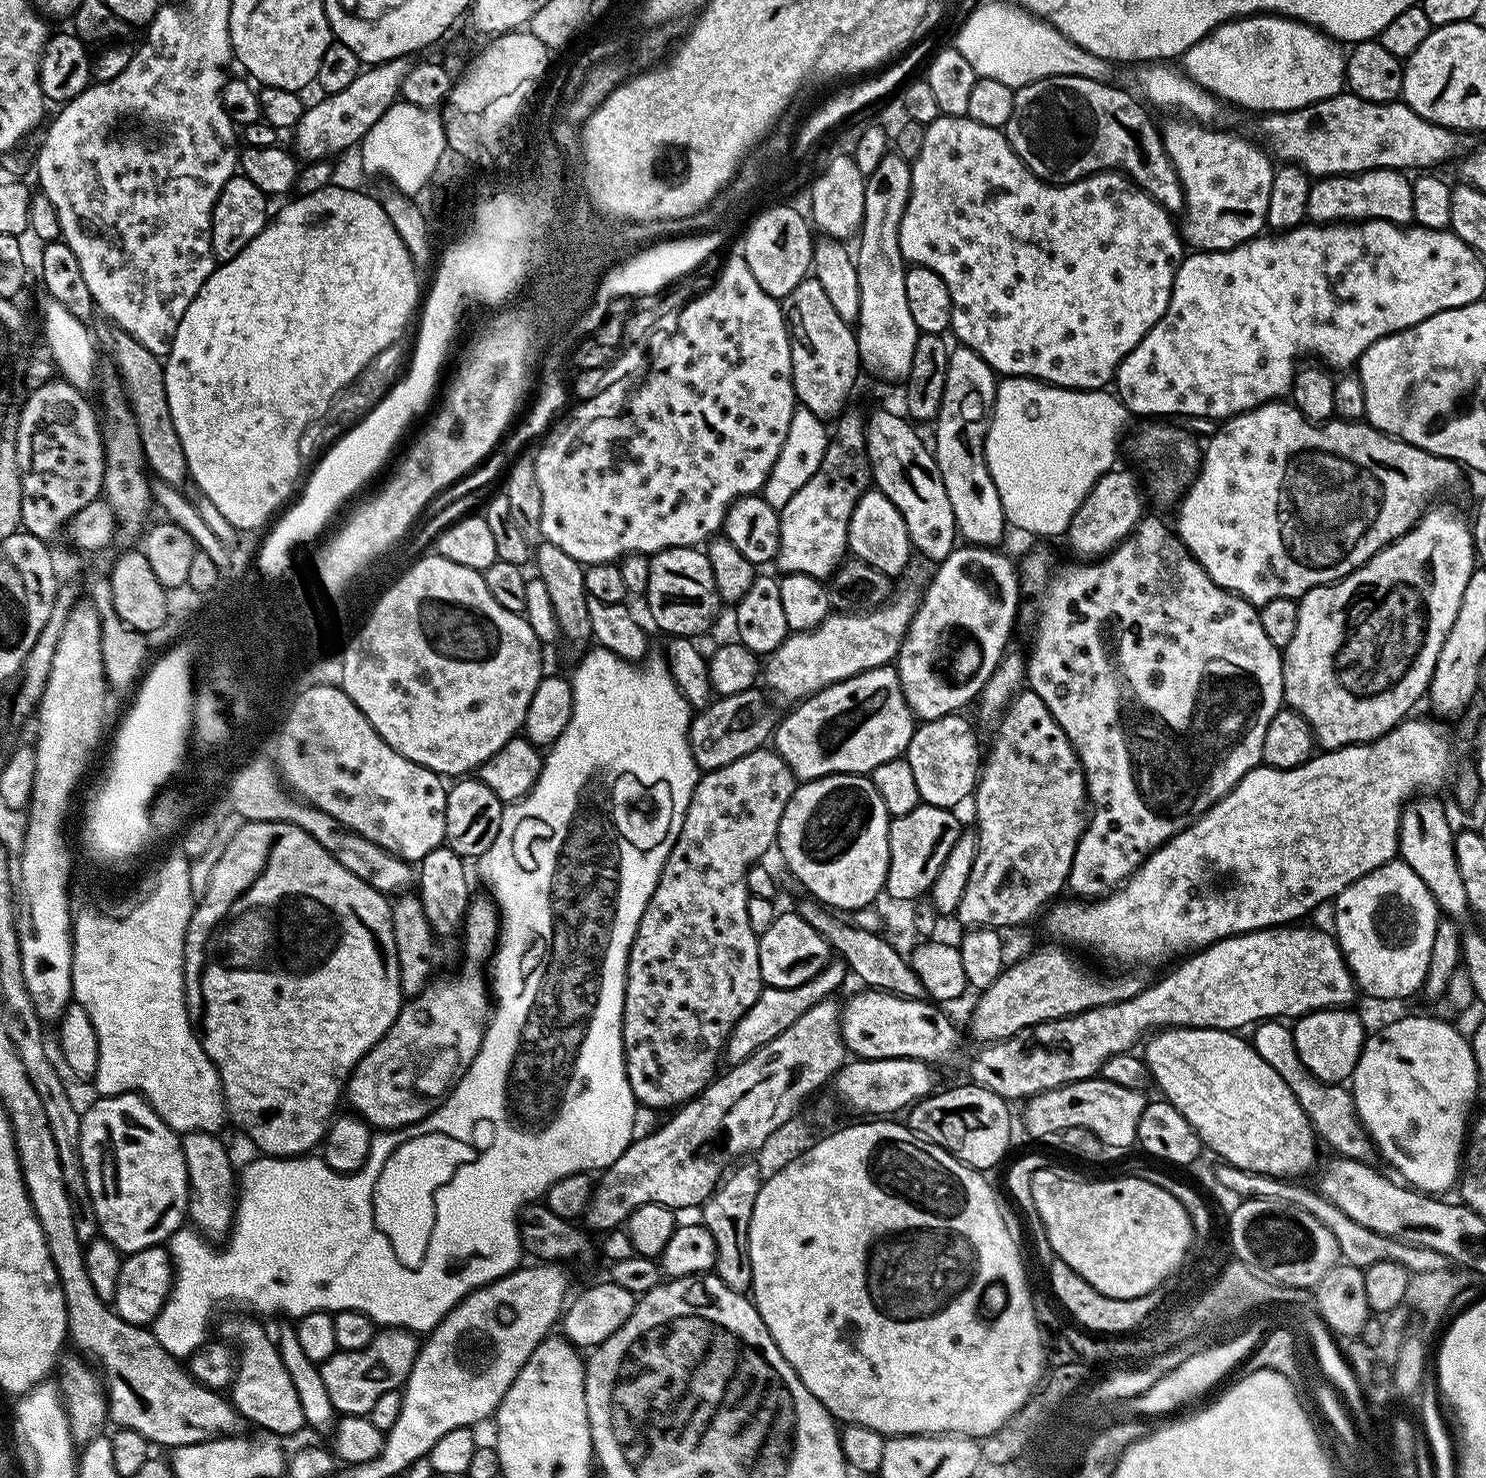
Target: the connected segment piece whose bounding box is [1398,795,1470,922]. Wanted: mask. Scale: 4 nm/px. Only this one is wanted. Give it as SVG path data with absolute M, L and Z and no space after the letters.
M1417 795L1405 803L1400 813L1400 847L1399 859L1426 882L1430 894L1436 899L1436 907L1441 913L1460 922L1470 909L1466 898L1466 886L1462 886L1462 874L1458 874L1456 861L1456 841L1454 831L1448 825L1448 816L1436 800L1428 796Z

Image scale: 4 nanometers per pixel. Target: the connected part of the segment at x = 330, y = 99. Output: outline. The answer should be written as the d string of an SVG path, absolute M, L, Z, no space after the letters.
M407 59L388 60L385 64L374 64L365 67L346 86L346 90L327 93L317 104L309 103L302 118L294 129L296 148L294 152L301 161L328 160L347 148L355 149L364 136L386 114L391 104L397 103L402 78L406 78L410 64Z

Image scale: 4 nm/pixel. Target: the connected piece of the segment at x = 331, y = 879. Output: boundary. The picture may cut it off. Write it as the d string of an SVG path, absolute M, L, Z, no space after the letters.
M251 822L241 823L241 828L232 836L232 841L224 848L224 853L216 860L216 865L212 868L212 877L208 880L208 889L204 892L204 897L199 897L198 903L193 907L190 926L186 936L186 946L184 947L184 993L188 999L188 1011L193 1021L198 1022L198 1035L200 1043L204 1045L206 1054L212 1059L212 1064L218 1070L220 1075L220 1086L224 1089L224 1103L226 1105L227 1115L252 1139L252 1144L263 1155L279 1156L281 1158L291 1158L302 1156L313 1151L312 1148L321 1143L324 1137L328 1135L328 1125L332 1123L337 1115L336 1103L341 1103L342 1093L345 1091L348 1078L352 1074L352 1069L356 1063L364 1057L368 1051L378 1043L386 1034L388 1027L394 1023L396 1016L400 1013L402 1007L402 993L400 991L400 971L398 970L398 950L394 946L394 930L392 929L392 905L389 897L385 893L374 890L362 878L354 878L346 866L342 866L333 858L328 851L318 841L310 836L306 830L302 830L293 824L283 824L282 822Z

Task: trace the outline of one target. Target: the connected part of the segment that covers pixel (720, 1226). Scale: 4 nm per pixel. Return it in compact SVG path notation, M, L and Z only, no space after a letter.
M740 1162L735 1165L712 1191L712 1197L702 1205L702 1223L716 1243L716 1267L714 1274L730 1286L730 1290L747 1293L752 1286L752 1267L750 1266L750 1214L758 1198L762 1183L759 1166L756 1162Z

